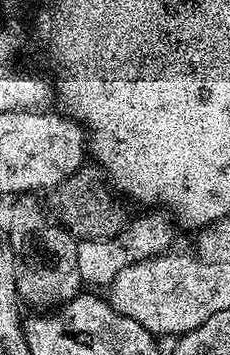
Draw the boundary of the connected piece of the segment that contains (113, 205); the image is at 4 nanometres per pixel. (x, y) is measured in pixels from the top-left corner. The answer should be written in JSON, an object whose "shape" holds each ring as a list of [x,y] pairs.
{"shape":[[[84,165],[76,173],[72,173],[64,181],[60,181],[48,192],[48,210],[53,218],[76,240],[96,241],[111,239],[124,230],[128,222],[128,214],[122,208],[123,200],[112,190],[103,170],[97,165]]]}

